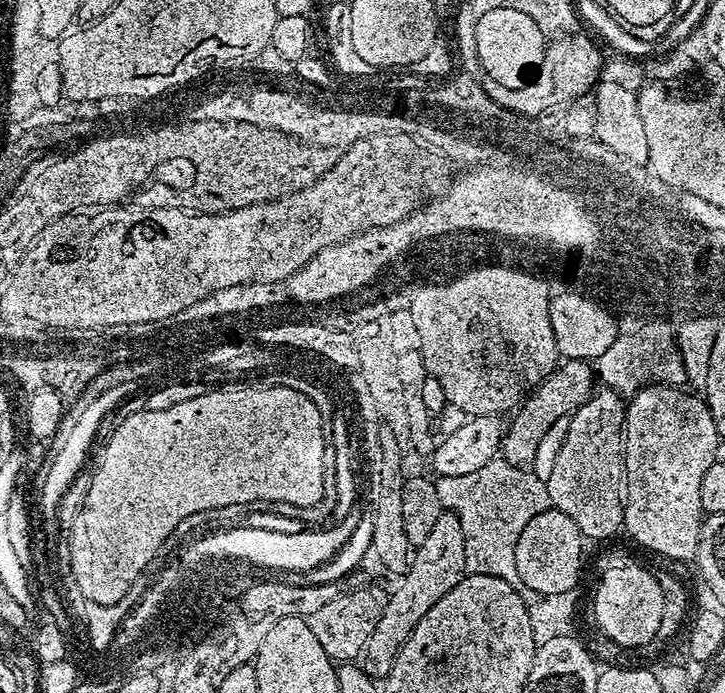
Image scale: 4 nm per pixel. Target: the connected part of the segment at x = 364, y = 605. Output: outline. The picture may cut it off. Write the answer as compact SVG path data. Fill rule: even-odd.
M368 584L365 588L341 590L338 598L332 599L326 606L321 606L316 613L308 616L308 625L318 638L322 650L334 662L352 662L363 653L366 642L370 642L370 634L374 634L374 626L382 618L386 610L388 592L376 584Z

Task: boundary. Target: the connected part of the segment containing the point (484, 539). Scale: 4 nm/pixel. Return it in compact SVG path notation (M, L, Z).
M503 458L486 462L474 474L462 478L436 476L436 489L441 505L450 505L462 522L462 538L466 538L466 566L474 576L497 576L515 581L515 546L526 524L550 508L548 485L527 467L511 464Z

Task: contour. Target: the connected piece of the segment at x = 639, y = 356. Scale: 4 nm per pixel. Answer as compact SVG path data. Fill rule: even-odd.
M649 319L640 326L637 332L632 332L629 336L617 336L616 341L594 361L599 383L617 392L621 398L631 398L639 388L648 384L680 386L688 379L684 359L676 345L676 335L672 332L668 320Z

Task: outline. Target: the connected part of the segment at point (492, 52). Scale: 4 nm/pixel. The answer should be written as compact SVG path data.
M496 8L484 15L478 24L476 56L480 59L483 75L504 87L523 88L540 69L544 56L544 38L534 20L515 8Z

